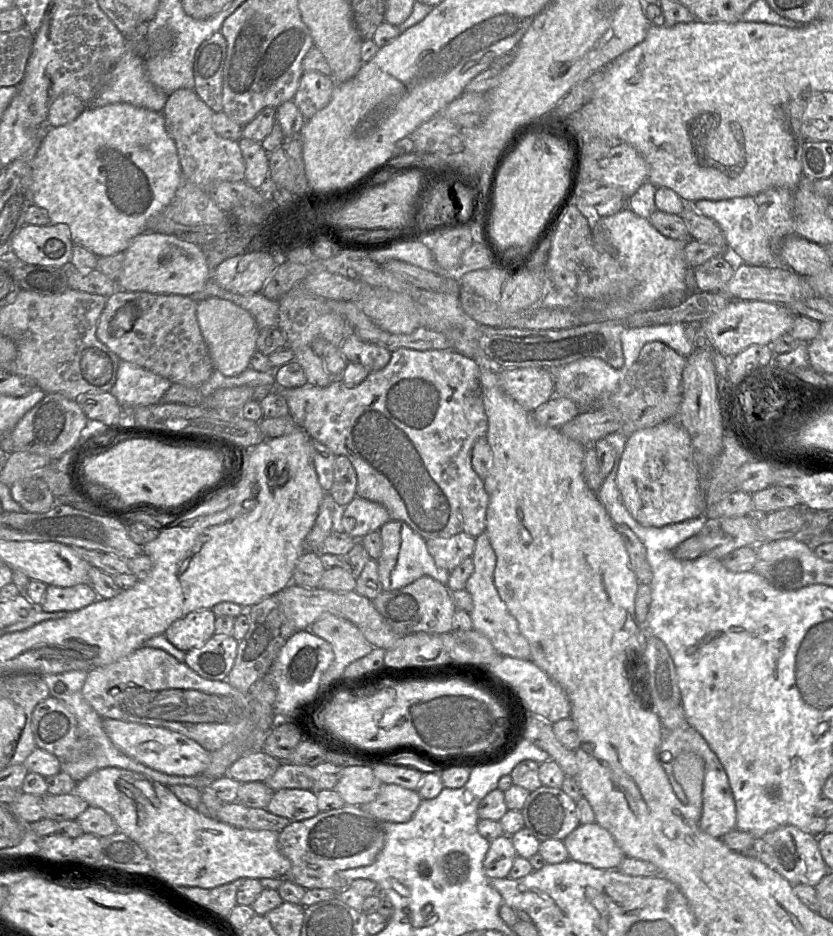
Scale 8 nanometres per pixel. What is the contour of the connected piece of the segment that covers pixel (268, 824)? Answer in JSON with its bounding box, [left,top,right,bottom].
[217,801,291,832]

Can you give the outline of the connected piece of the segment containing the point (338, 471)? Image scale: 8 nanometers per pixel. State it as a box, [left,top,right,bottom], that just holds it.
[329,456,357,506]

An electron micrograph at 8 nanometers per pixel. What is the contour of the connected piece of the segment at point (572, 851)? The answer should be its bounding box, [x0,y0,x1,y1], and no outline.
[563,822,626,869]

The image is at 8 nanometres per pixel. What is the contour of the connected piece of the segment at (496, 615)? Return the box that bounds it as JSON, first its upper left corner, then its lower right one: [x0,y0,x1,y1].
[465,532,530,659]

